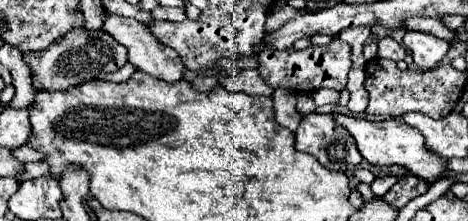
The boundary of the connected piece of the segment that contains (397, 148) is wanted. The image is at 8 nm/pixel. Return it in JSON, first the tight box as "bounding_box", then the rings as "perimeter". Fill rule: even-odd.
{"bounding_box":[332,112,446,182],"perimeter":[[[334,112],[332,116],[338,126],[344,126],[352,134],[360,154],[370,164],[378,164],[378,166],[400,164],[400,166],[406,166],[414,176],[420,176],[428,182],[438,180],[446,172],[446,160],[428,152],[424,148],[422,134],[416,132],[416,128],[408,126],[402,118],[392,118],[392,120],[384,120],[384,122],[370,122],[370,120],[362,120],[362,118],[354,118],[354,116],[338,114],[338,112]]]}

